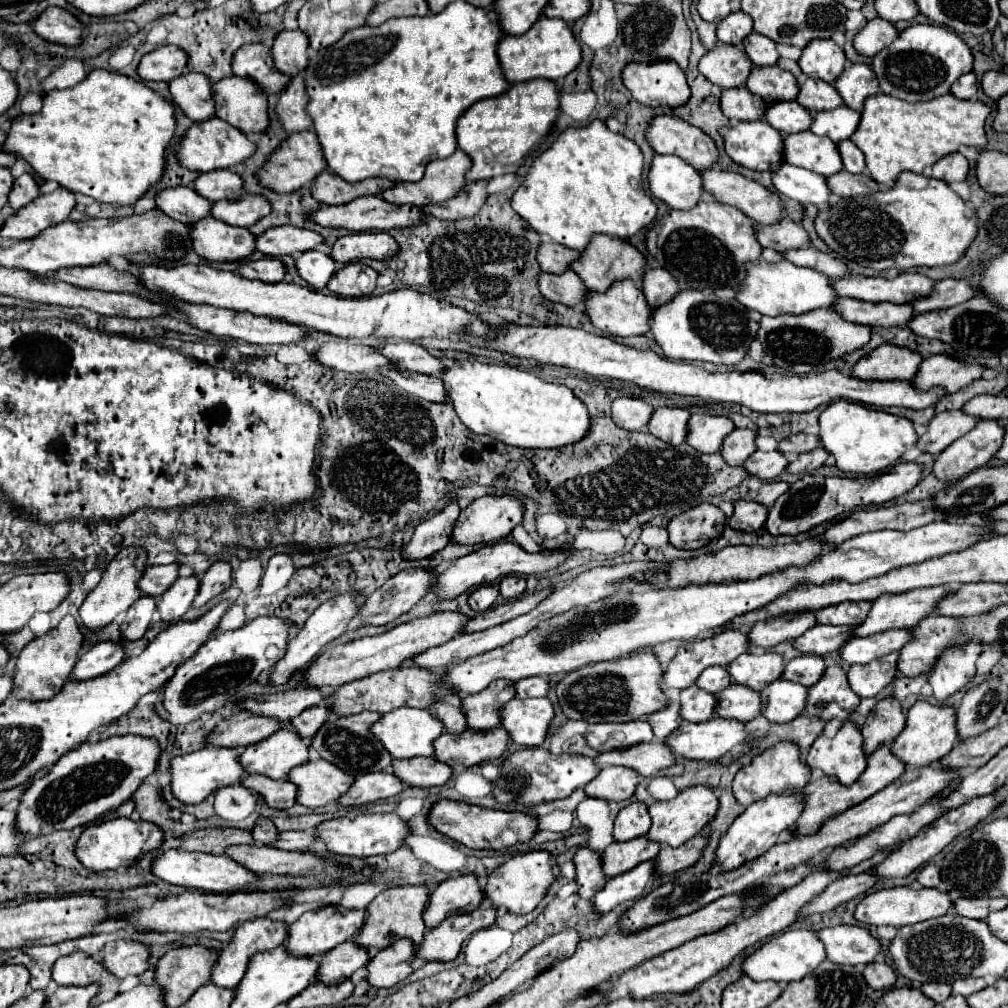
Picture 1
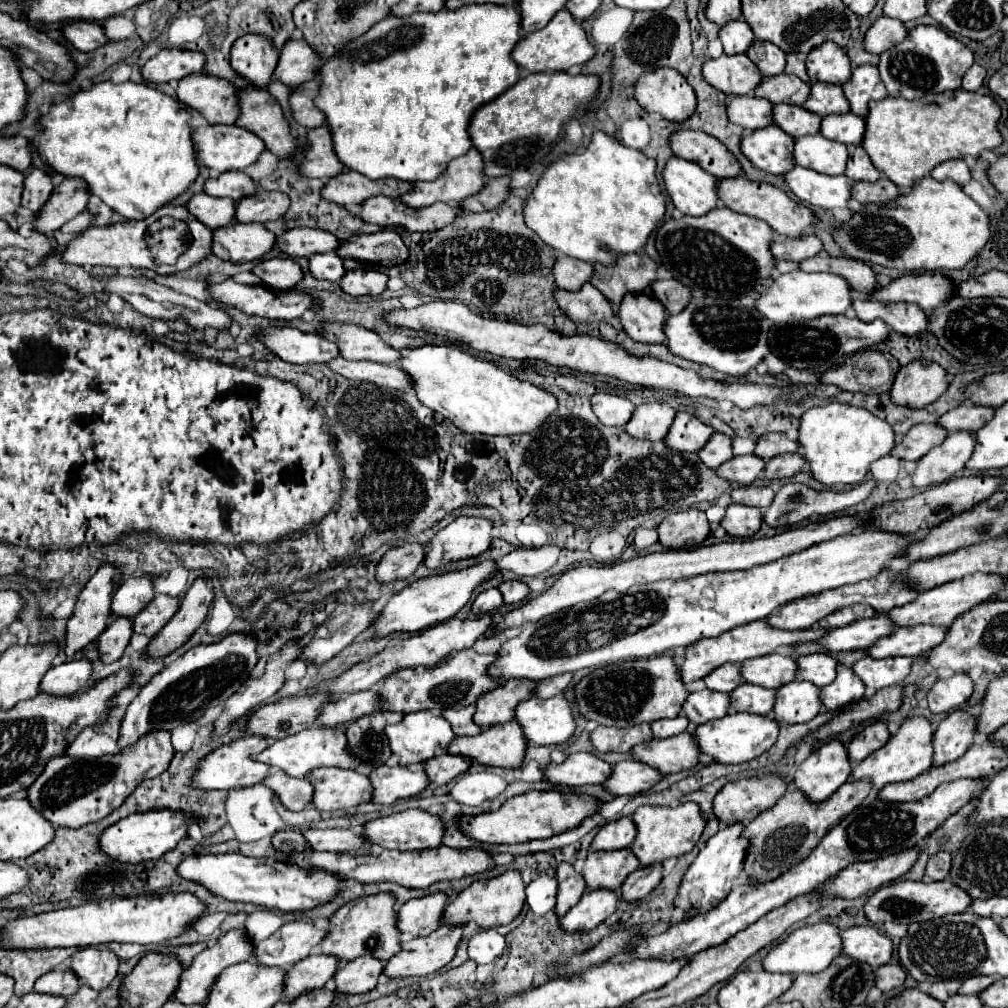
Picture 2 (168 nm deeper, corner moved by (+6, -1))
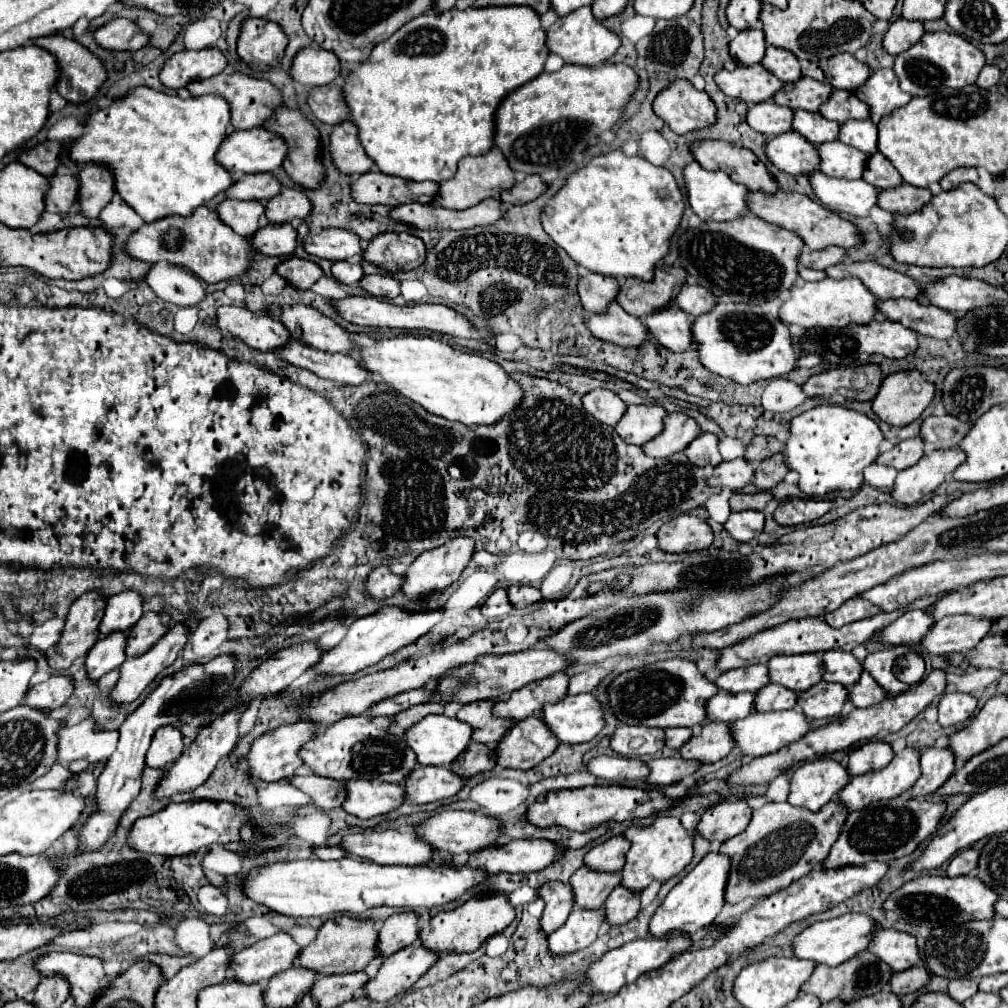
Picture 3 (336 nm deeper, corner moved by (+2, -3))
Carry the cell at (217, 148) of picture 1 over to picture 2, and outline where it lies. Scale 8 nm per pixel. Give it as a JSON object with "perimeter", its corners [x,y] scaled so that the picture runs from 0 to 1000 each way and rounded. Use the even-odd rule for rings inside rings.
{"perimeter":[[[235,124],[197,126],[191,138],[197,148],[197,160],[215,170],[241,170],[251,164],[263,148],[263,142],[253,132]]]}

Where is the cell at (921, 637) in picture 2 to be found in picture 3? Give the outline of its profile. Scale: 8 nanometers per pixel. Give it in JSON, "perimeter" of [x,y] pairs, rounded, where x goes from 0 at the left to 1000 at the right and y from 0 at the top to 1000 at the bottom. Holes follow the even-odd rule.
{"perimeter":[[[945,610],[930,616],[914,634],[914,644],[924,650],[957,648],[979,630],[985,614],[963,614],[961,610]]]}

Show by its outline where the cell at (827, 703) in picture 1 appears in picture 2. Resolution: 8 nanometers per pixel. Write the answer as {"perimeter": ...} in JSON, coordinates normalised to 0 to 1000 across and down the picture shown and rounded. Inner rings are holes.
{"perimeter":[[[832,660],[830,674],[814,684],[814,695],[824,705],[834,705],[836,701],[850,697],[858,689],[858,680],[846,670],[846,664]]]}

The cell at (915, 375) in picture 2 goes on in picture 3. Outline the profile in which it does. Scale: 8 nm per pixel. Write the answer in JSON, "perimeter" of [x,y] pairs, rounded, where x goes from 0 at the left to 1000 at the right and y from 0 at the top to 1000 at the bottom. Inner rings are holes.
{"perimeter":[[[910,366],[880,372],[866,398],[866,408],[878,420],[896,424],[912,416],[928,394],[928,382]]]}

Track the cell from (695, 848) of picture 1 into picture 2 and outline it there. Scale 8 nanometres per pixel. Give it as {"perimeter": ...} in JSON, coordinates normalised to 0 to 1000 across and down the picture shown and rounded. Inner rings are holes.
{"perimeter":[[[656,856],[628,864],[616,878],[616,884],[614,884],[616,892],[624,894],[624,896],[636,894],[640,888],[644,888],[654,878],[656,864],[658,864]]]}

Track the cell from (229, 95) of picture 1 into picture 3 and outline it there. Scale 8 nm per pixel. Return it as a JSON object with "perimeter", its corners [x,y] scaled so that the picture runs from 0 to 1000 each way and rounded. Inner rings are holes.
{"perimeter":[[[277,106],[271,116],[267,116],[263,122],[261,122],[261,128],[273,132],[273,134],[279,134],[279,138],[285,142],[287,150],[285,150],[285,156],[281,160],[281,168],[285,170],[285,174],[301,184],[301,186],[313,186],[313,182],[316,182],[316,178],[320,176],[320,164],[316,162],[314,158],[314,144],[316,144],[316,130],[311,126],[311,122],[307,122],[297,108],[287,108],[287,106]]]}

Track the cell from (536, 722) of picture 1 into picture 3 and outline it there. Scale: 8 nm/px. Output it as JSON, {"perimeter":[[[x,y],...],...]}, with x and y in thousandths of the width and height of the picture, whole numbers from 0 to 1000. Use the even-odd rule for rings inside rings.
{"perimeter":[[[586,688],[543,697],[539,701],[537,713],[557,737],[564,739],[586,735],[598,721],[596,699],[588,693]]]}

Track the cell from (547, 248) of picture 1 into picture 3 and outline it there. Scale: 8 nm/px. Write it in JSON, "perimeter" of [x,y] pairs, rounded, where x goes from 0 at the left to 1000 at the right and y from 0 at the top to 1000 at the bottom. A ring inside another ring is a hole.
{"perimeter":[[[584,271],[574,275],[574,295],[576,303],[582,309],[594,309],[606,301],[614,289],[614,279],[610,275],[594,273],[594,271]]]}

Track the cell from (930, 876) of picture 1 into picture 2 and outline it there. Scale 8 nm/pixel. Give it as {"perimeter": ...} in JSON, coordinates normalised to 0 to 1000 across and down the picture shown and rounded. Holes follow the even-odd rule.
{"perimeter":[[[930,846],[922,850],[918,870],[924,874],[934,874],[934,872],[939,872],[941,862],[943,862],[943,846]]]}

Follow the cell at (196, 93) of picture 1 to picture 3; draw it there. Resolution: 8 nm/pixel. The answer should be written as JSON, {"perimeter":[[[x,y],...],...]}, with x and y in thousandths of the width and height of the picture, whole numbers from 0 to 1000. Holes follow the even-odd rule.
{"perimeter":[[[223,70],[223,72],[217,72],[213,76],[207,76],[207,78],[189,80],[186,84],[186,88],[191,96],[199,96],[199,94],[217,94],[217,96],[221,96],[229,104],[229,124],[233,128],[257,126],[263,118],[267,118],[271,114],[271,110],[277,104],[281,104],[277,88],[271,86],[267,80],[245,76],[245,74],[233,72],[233,70]]]}

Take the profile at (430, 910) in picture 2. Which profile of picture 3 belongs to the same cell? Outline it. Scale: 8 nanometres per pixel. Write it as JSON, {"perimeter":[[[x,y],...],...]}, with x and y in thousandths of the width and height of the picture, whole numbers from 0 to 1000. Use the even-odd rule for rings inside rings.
{"perimeter":[[[394,906],[388,908],[376,922],[376,943],[378,947],[388,947],[404,938],[410,938],[416,932],[416,908]]]}

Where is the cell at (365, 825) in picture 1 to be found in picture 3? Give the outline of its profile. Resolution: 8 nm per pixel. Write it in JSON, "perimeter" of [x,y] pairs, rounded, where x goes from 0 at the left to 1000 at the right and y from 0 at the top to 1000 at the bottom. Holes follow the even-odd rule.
{"perimeter":[[[438,805],[432,807],[430,811],[414,816],[410,820],[412,828],[426,836],[432,842],[439,842],[445,846],[471,846],[479,840],[491,838],[495,832],[495,816],[491,813],[487,813],[485,809],[475,809],[475,807],[467,807],[467,805]]]}

